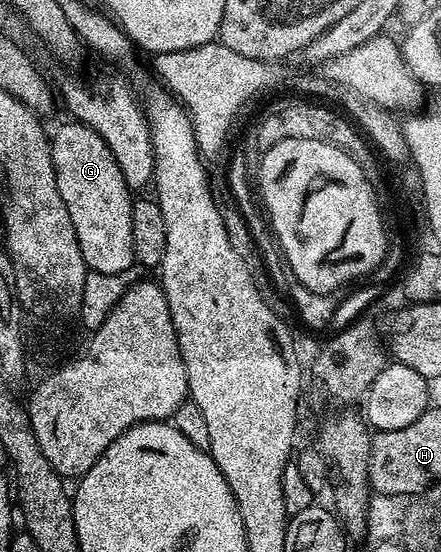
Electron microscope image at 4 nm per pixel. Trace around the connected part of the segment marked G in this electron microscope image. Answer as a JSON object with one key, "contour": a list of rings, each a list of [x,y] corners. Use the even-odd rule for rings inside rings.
{"contour":[[[66,121],[60,125],[56,131],[50,136],[51,156],[53,157],[53,169],[57,173],[57,190],[61,192],[61,201],[65,201],[65,209],[69,209],[69,221],[73,221],[73,233],[77,233],[77,245],[81,245],[81,257],[85,257],[85,265],[88,272],[96,271],[105,274],[120,274],[123,270],[128,270],[136,264],[133,247],[133,191],[127,186],[125,177],[121,173],[121,165],[117,165],[117,161],[113,157],[113,153],[109,149],[109,145],[105,145],[105,141],[97,134],[92,127],[87,127],[84,123],[76,123],[74,121]]]}

